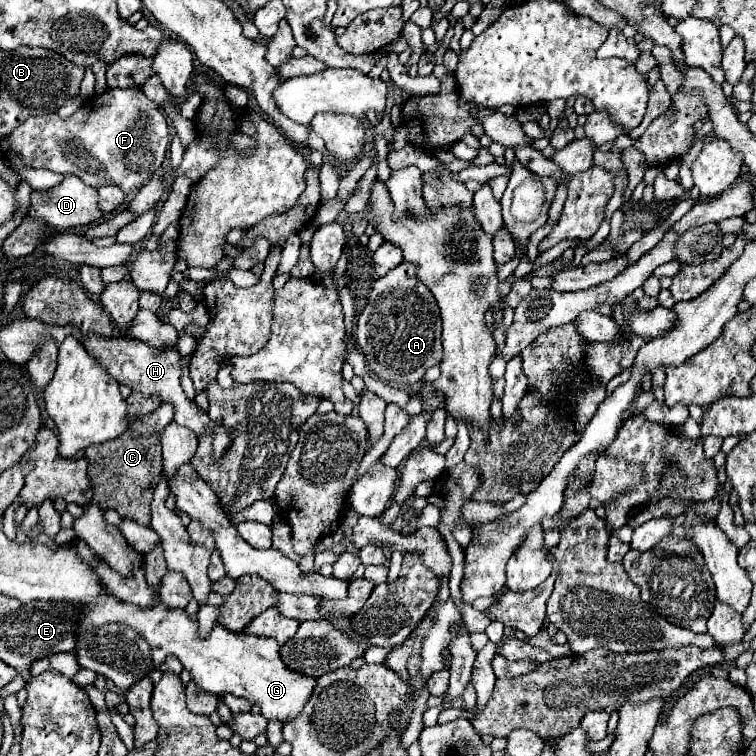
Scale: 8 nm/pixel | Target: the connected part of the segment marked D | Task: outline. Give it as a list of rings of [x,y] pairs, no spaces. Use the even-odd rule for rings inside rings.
[[[65,175],[63,181],[51,189],[33,189],[29,215],[35,215],[37,219],[51,223],[51,227],[55,229],[71,229],[99,221],[103,211],[97,207],[97,191],[93,187],[85,185],[77,175]]]

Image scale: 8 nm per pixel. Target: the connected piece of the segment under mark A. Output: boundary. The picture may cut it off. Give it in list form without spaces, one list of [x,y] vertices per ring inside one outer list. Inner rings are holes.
[[[403,261],[401,265],[397,265],[387,275],[375,281],[367,305],[357,317],[355,341],[361,347],[361,353],[365,355],[365,361],[377,379],[389,381],[389,385],[405,387],[423,381],[425,371],[441,363],[443,347],[439,331],[441,319],[435,297],[417,279],[415,267]],[[395,319],[403,319],[407,321],[407,325],[403,325],[401,329],[401,323],[399,327],[393,323]]]

